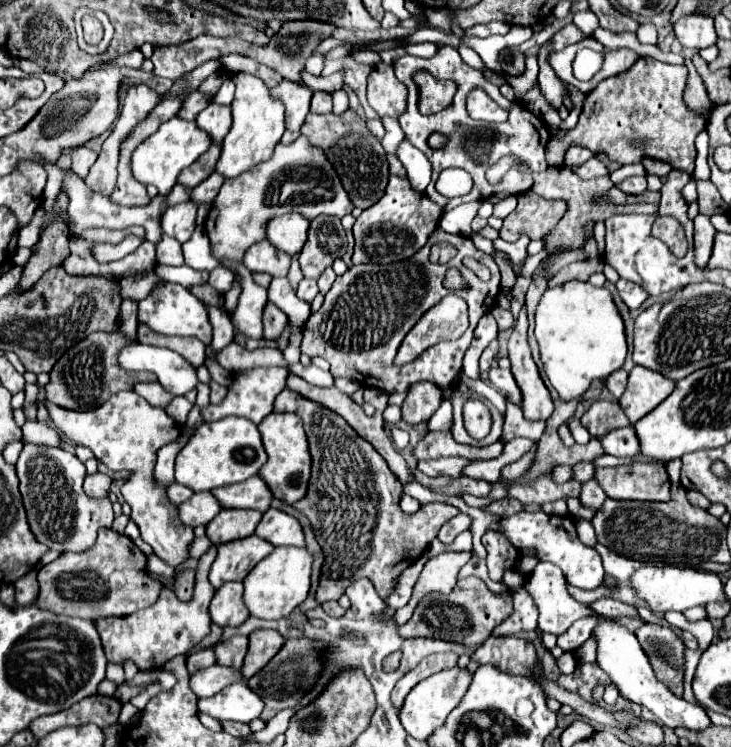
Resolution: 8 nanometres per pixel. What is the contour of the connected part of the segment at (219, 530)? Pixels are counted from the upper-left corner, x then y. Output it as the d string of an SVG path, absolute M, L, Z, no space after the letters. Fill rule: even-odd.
M223 508L209 524L207 536L213 544L223 544L251 536L261 522L263 512L259 510L241 510L241 508Z

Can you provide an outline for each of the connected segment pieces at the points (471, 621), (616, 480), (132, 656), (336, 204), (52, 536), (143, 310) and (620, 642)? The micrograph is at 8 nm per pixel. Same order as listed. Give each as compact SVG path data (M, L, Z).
M463 578L455 584L451 594L429 594L429 598L421 600L413 618L399 626L401 636L415 638L415 636L431 636L431 638L449 638L453 642L461 642L467 646L477 646L485 638L491 636L493 628L501 624L513 612L513 600L505 594L493 594L479 578Z
M633 464L597 468L595 480L601 482L609 498L669 502L669 476L663 464Z
M211 546L199 558L197 576L195 576L195 594L191 602L181 602L171 590L163 588L157 604L139 610L121 618L101 618L97 620L97 630L101 634L101 642L107 654L107 660L113 664L123 664L125 660L133 660L139 668L163 666L171 658L179 654L187 654L193 646L197 646L209 634L209 602L215 594L215 588L209 582L209 568L217 556L217 548Z
M299 136L291 144L279 142L269 160L225 180L205 220L205 230L211 238L211 250L215 258L231 258L239 262L251 244L257 244L265 238L265 226L275 216L299 212L309 220L317 218L319 214L343 218L345 214L351 214L351 210L353 202L343 190L341 180L325 152L313 146L305 136Z
M23 444L21 456L17 460L17 476L21 480L19 490L27 510L29 526L39 542L45 542L51 550L83 552L95 544L99 528L111 526L111 500L91 498L83 492L87 470L75 454L39 444Z
M163 282L159 284L153 294L145 300L139 302L139 322L145 322L151 330L165 334L165 336L193 336L199 338L205 346L211 344L211 322L207 316L207 308L205 304L195 298L187 288L183 288L181 284L171 284L171 282Z
M605 620L593 630L593 634L597 636L597 664L599 664L599 668L607 672L607 676L617 684L617 688L621 690L621 694L627 700L649 708L669 728L683 726L689 730L705 730L711 724L701 706L691 704L683 698L677 698L669 688L665 688L665 684L661 684L655 678L653 668L649 666L649 658L641 650L633 632L615 624L615 620Z

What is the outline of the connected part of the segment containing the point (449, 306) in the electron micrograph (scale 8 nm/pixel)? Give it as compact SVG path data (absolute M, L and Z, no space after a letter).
M455 294L445 296L409 330L409 334L399 346L395 364L413 362L423 350L437 342L459 340L468 326L468 307L465 301Z

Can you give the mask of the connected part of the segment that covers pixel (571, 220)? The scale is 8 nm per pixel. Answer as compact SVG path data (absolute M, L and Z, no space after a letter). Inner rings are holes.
M551 166L545 172L533 174L533 188L531 190L539 196L567 202L567 212L561 218L561 222L555 226L555 230L551 230L547 236L543 236L545 250L549 252L549 256L555 256L559 252L581 250L587 242L587 232L585 232L587 222L599 222L599 220L603 222L605 218L615 216L615 214L655 214L657 212L655 204L625 204L623 206L623 204L607 202L607 200L603 200L603 196L609 190L609 176L595 178L595 180L581 180L581 178L577 178L577 174L573 174L565 166Z

